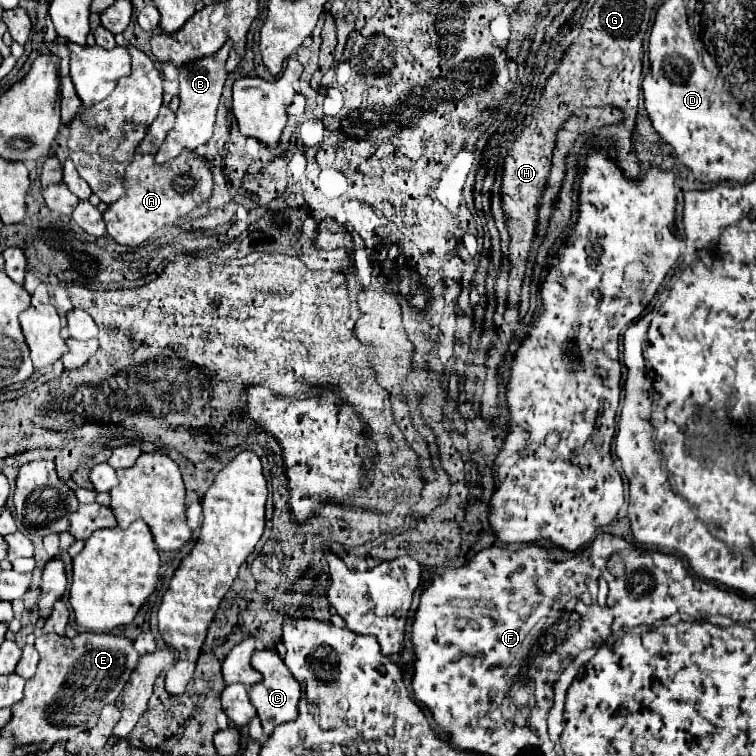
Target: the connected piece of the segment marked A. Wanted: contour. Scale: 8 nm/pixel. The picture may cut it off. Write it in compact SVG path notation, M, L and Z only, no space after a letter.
M162 106L158 118L152 122L144 140L136 148L136 156L130 168L126 168L126 194L118 198L114 204L110 204L104 212L106 230L118 244L140 246L156 230L188 216L192 210L200 208L212 196L212 170L194 152L184 152L166 164L154 162L154 156L160 148L160 140L166 138L174 120L176 114L170 110L170 106Z

